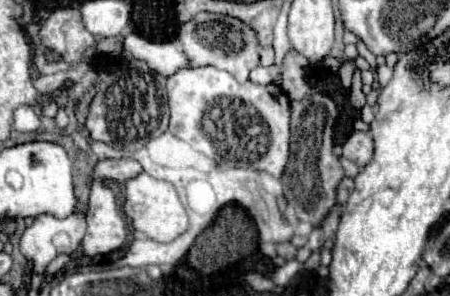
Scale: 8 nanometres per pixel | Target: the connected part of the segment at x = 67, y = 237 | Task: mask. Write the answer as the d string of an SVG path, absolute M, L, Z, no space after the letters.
M73 214L63 220L55 216L37 216L21 236L21 252L33 262L35 280L41 278L45 266L59 254L73 254L85 236L85 216Z

